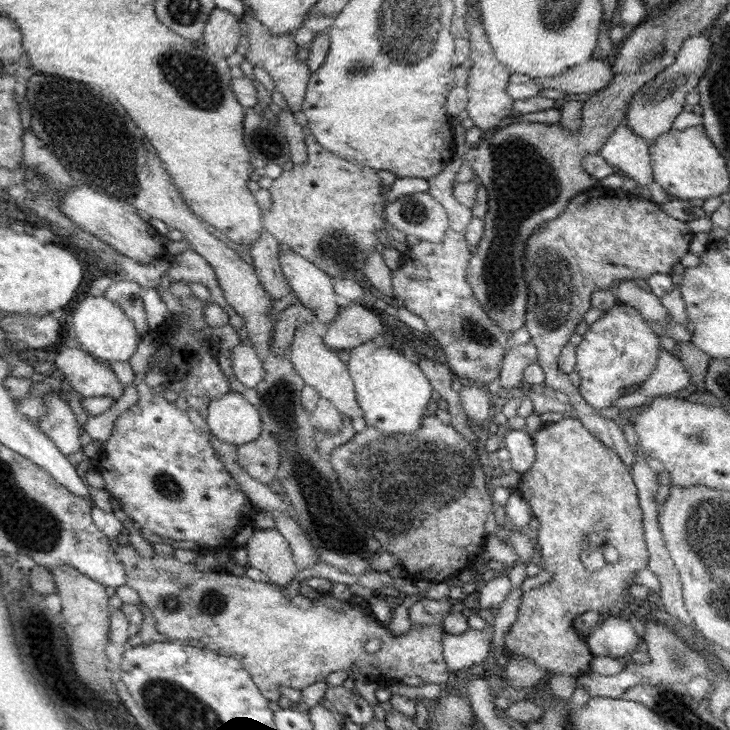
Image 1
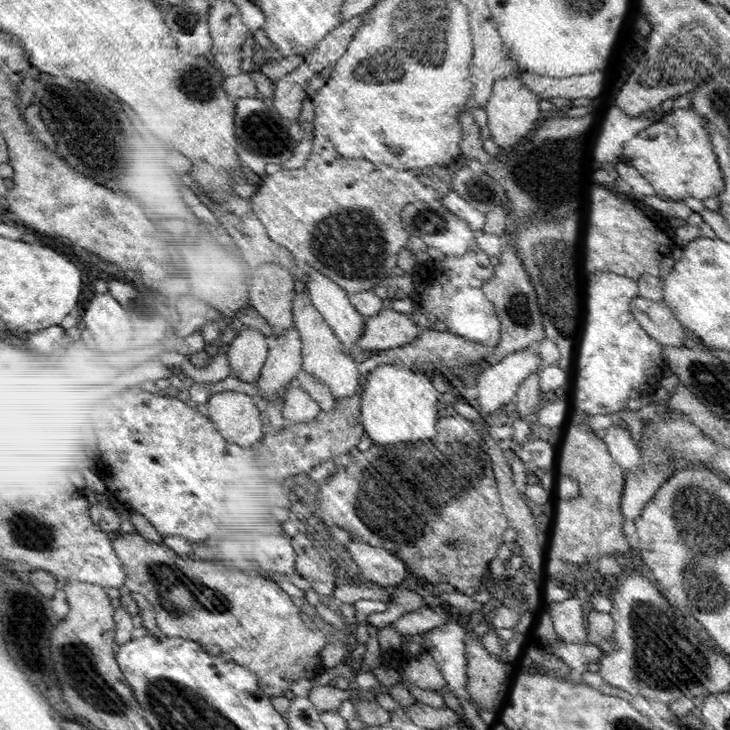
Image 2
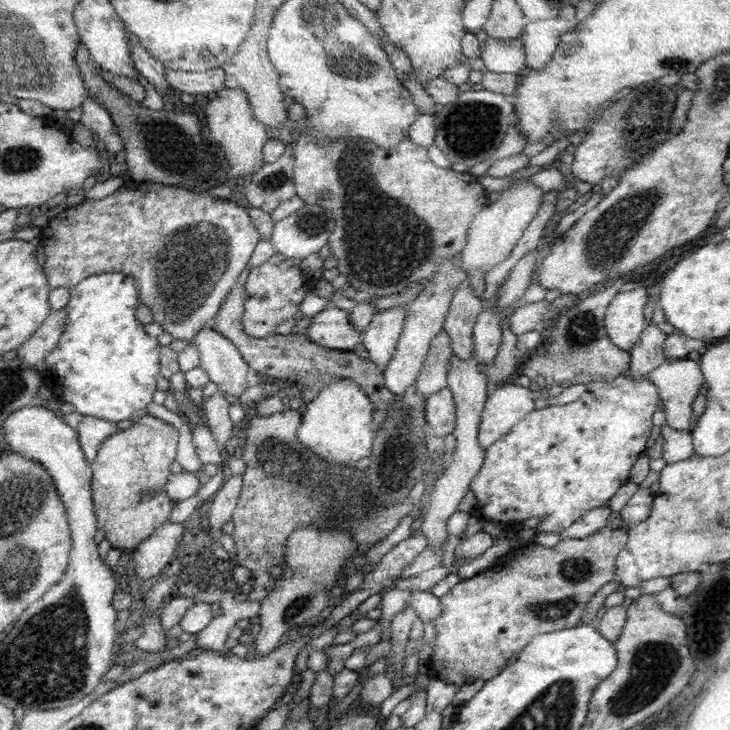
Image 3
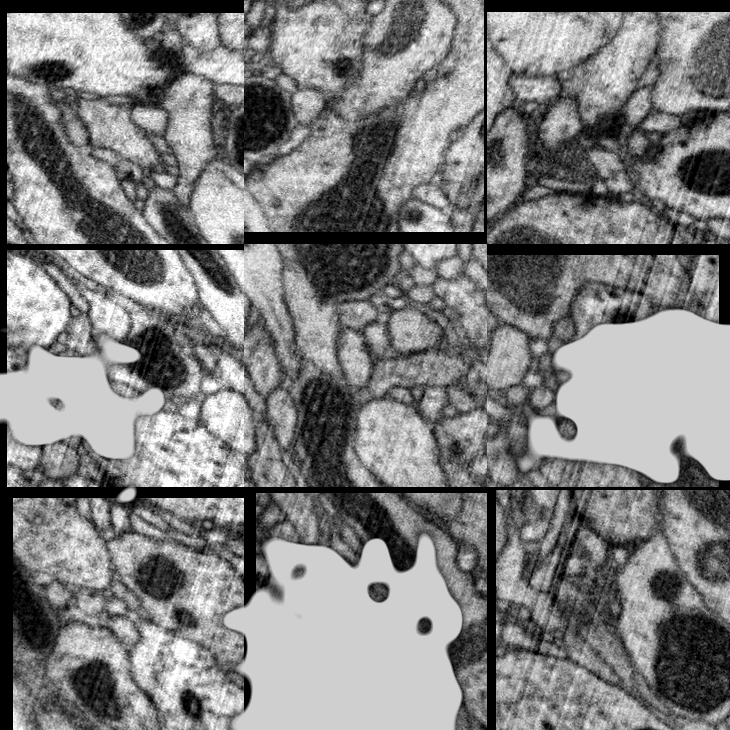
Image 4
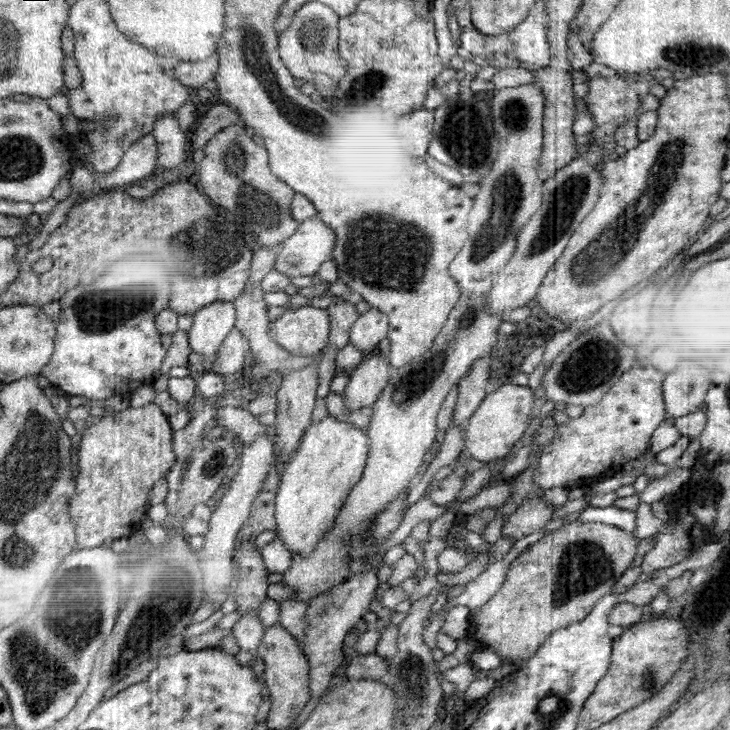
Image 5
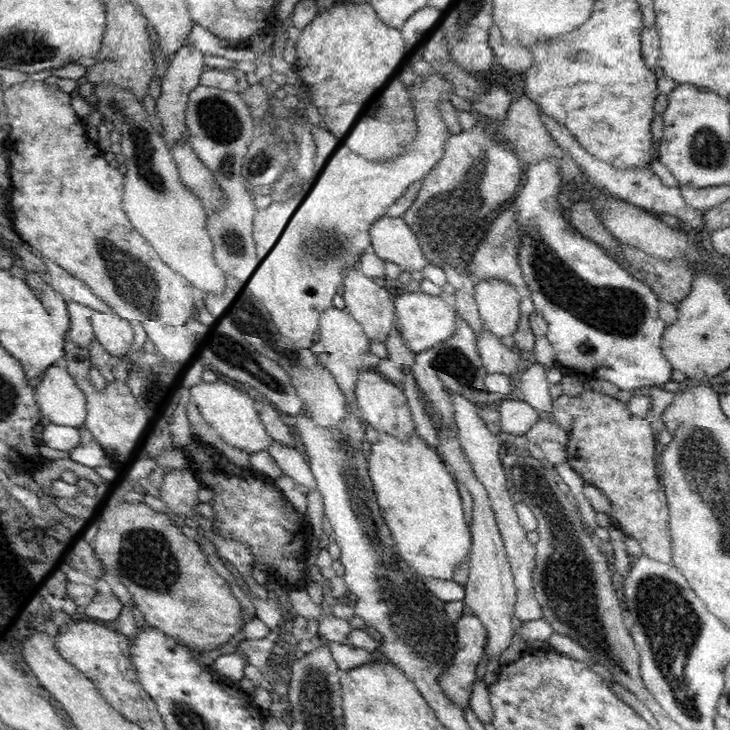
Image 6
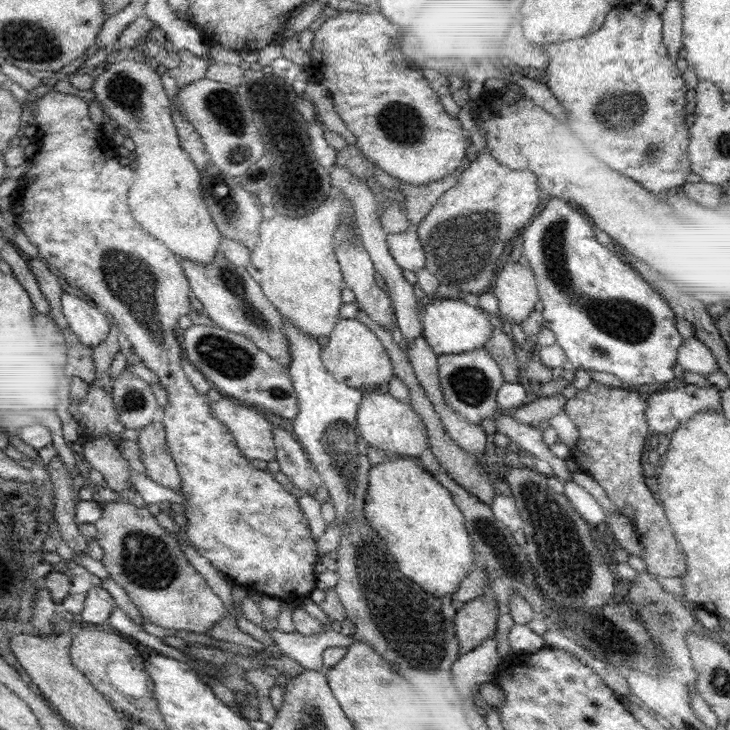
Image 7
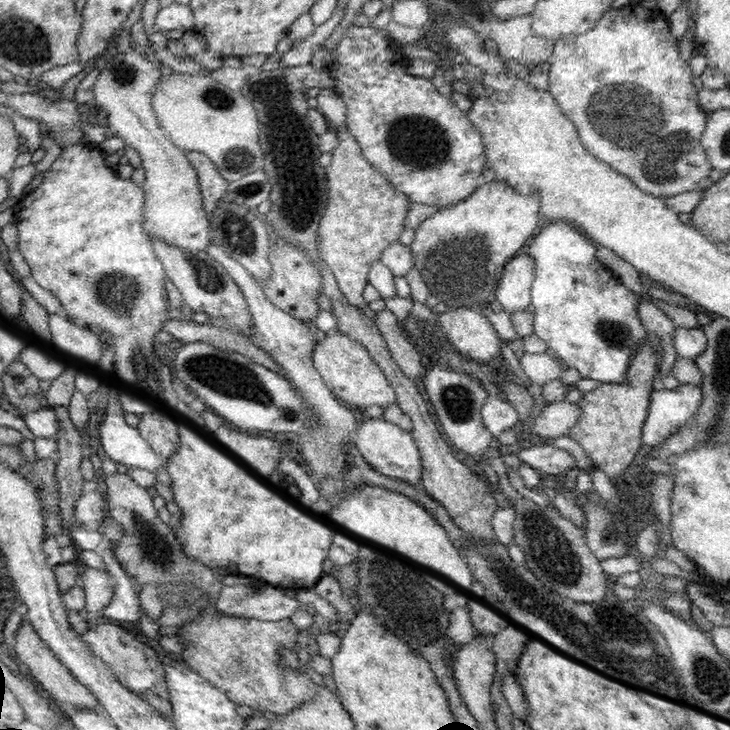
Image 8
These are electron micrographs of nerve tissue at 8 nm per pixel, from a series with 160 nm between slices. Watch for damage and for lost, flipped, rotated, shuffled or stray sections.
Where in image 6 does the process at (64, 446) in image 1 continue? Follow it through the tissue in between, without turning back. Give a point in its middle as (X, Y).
(61, 401)

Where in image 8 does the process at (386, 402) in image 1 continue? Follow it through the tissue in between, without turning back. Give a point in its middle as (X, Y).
(375, 532)

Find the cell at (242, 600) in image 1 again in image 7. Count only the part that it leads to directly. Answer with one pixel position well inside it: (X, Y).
(139, 554)

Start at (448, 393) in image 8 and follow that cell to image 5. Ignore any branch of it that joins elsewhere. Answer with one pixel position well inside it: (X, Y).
(262, 356)

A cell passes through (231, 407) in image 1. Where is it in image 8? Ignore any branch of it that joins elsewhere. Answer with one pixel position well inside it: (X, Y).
(260, 457)

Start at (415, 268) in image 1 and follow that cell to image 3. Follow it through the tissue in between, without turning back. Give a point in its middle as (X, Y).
(273, 292)

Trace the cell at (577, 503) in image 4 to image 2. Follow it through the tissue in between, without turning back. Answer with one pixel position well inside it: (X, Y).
(579, 529)

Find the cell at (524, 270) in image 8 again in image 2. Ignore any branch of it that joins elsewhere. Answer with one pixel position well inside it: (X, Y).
(497, 385)

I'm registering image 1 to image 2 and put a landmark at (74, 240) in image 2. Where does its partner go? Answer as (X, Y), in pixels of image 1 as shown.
(71, 239)

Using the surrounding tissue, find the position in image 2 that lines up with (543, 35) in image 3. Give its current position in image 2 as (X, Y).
(189, 36)

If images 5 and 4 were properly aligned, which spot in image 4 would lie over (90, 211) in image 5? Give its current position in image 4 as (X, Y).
(639, 222)

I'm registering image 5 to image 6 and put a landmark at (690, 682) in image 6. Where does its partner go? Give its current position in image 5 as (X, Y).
(48, 681)

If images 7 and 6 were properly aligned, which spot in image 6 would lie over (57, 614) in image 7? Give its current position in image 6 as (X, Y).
(58, 609)

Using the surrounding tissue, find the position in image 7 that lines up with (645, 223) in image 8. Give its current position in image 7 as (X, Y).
(647, 219)

